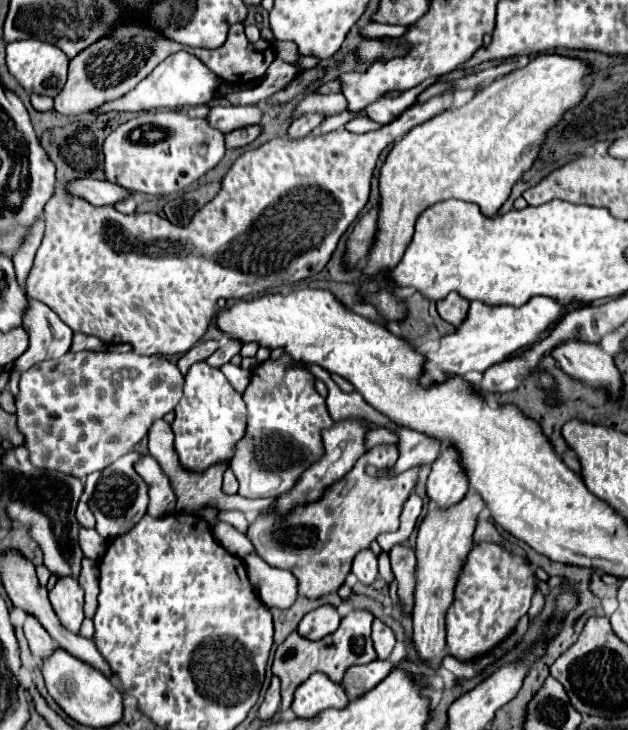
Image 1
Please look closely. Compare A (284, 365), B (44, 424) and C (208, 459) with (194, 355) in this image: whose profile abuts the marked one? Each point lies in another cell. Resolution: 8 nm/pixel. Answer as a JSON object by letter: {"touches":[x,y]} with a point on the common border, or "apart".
{"A":"apart","B":{"touches":[179,370]},"C":{"touches":[193,363]}}

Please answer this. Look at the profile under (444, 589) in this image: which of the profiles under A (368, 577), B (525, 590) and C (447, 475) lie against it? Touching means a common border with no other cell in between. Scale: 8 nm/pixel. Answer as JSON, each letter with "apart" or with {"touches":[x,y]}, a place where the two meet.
{"A":"apart","B":{"touches":[453,595]},"C":{"touches":[454,505]}}

